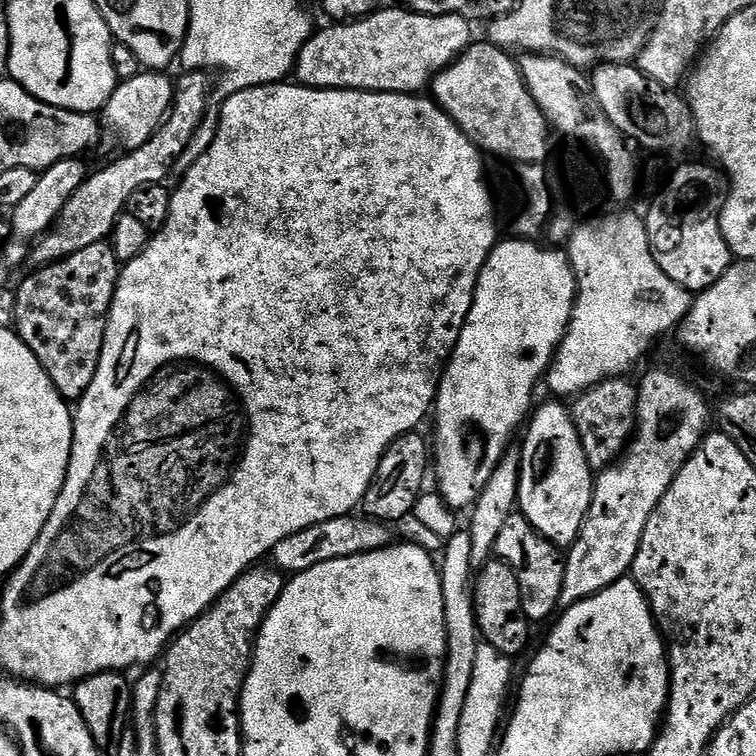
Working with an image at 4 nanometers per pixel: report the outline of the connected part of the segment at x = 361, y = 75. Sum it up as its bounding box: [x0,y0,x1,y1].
[294,7,473,94]

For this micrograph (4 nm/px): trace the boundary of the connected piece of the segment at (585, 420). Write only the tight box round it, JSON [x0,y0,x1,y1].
[571,379,638,470]

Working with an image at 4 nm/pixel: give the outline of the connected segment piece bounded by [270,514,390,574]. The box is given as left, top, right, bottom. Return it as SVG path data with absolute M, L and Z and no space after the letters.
M352 514L330 518L326 522L312 524L298 534L290 534L290 538L282 538L282 542L272 548L271 563L285 574L295 574L310 570L310 566L322 566L322 562L334 562L334 558L350 558L359 552L389 547L387 523L371 518L356 518Z

